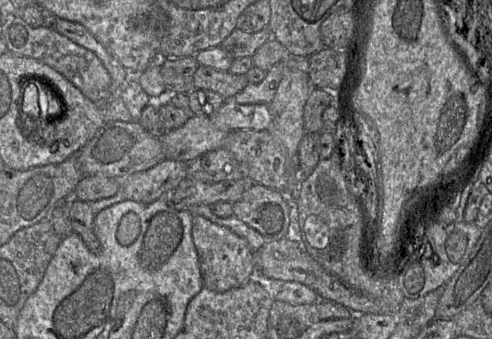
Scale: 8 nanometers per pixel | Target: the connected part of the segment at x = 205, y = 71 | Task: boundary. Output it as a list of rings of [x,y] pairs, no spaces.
[[[199,65],[194,73],[193,83],[195,89],[212,90],[227,100],[243,90],[249,82],[245,74],[233,74]]]

